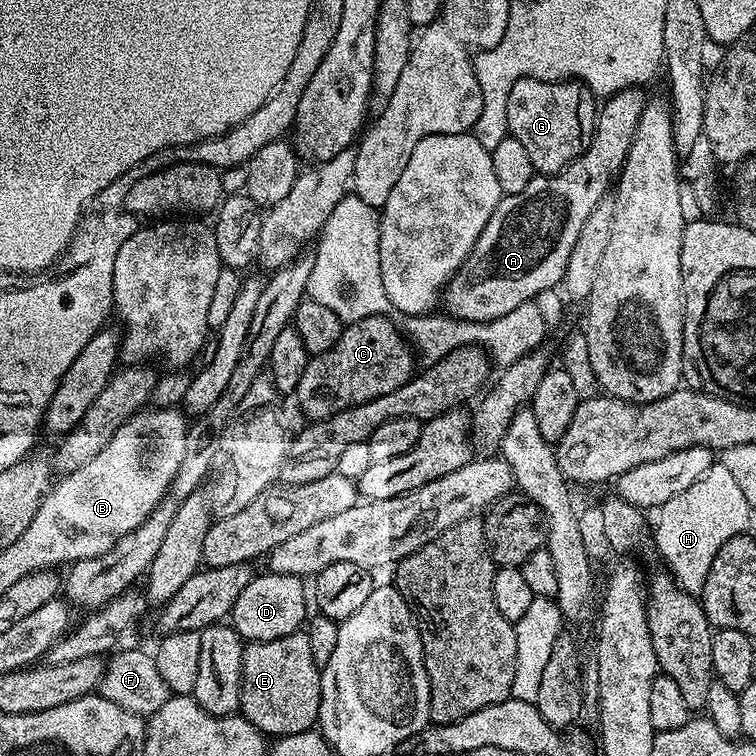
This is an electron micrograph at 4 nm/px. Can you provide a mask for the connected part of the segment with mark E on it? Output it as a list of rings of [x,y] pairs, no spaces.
[[[301,630],[294,634],[286,634],[282,638],[274,638],[274,642],[245,643],[244,653],[242,654],[242,686],[240,687],[239,715],[246,717],[259,732],[263,732],[265,737],[268,738],[279,738],[309,731],[320,718],[320,674],[321,669],[314,662],[314,654],[310,654],[310,638],[307,631]]]

